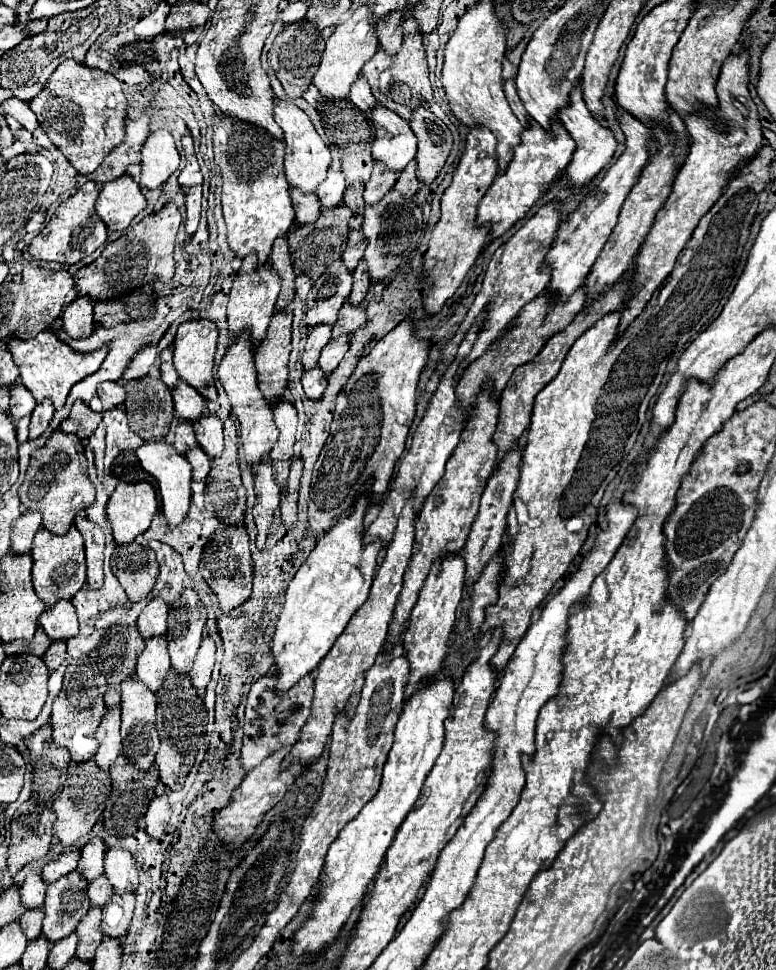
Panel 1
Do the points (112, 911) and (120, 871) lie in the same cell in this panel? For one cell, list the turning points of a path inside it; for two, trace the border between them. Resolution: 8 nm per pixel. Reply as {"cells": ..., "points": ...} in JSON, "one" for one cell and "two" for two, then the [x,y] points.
{"cells":"two","points":[[114,891],[118,892],[119,894],[124,894],[126,891],[134,891]]}

